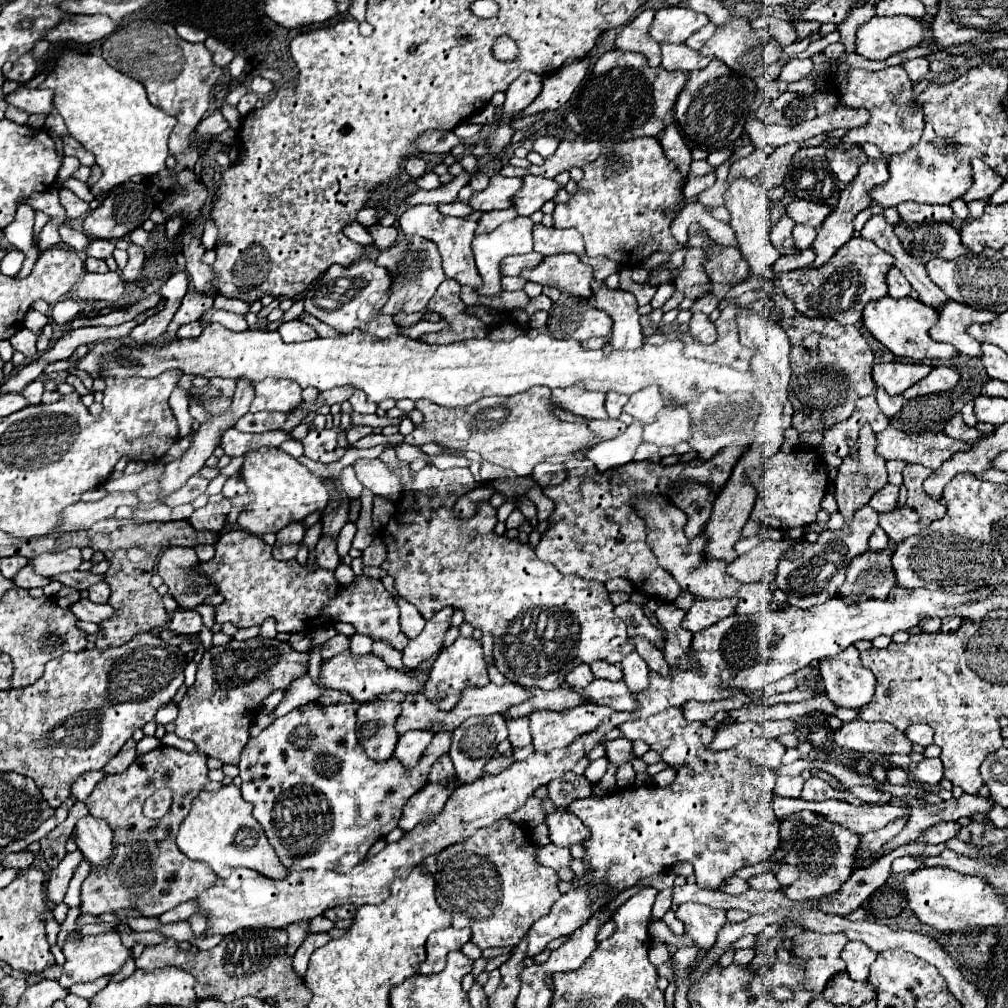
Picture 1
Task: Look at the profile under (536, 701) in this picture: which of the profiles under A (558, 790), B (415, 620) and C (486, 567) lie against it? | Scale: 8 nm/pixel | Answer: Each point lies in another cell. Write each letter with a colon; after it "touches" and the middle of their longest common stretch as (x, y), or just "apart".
A: apart
B: apart
C: touches (544, 688)

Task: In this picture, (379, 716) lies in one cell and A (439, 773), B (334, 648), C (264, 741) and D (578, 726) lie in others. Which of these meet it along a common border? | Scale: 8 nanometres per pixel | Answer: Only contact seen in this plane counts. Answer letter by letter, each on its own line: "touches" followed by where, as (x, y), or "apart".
A: apart
B: apart
C: touches (359, 741)
D: apart

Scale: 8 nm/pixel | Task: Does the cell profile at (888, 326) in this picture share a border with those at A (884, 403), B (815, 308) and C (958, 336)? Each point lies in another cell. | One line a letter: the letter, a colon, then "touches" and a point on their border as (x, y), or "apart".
A: apart
B: touches (868, 302)
C: touches (939, 341)

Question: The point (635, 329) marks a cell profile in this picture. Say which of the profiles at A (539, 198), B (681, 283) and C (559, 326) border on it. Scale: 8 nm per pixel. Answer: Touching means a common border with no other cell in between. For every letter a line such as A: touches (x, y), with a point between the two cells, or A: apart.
A: apart
B: apart
C: touches (609, 316)

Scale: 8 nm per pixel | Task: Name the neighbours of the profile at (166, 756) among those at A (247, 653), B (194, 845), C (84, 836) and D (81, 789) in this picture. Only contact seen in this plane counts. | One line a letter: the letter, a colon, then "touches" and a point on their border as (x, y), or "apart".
A: touches (203, 752)
B: touches (181, 850)
C: touches (113, 840)
D: touches (95, 785)

